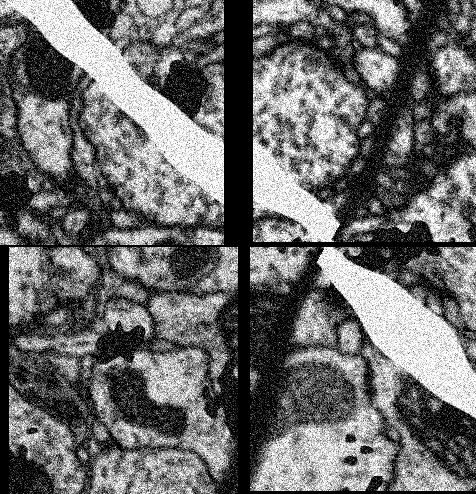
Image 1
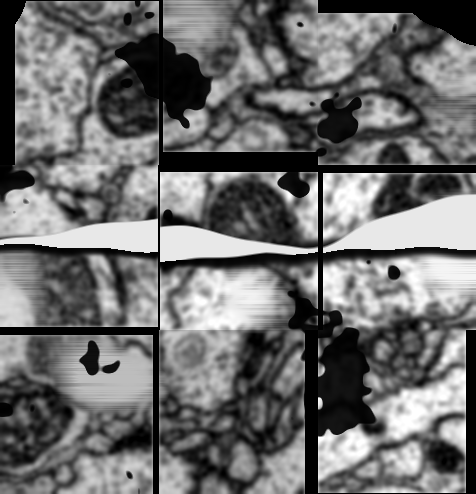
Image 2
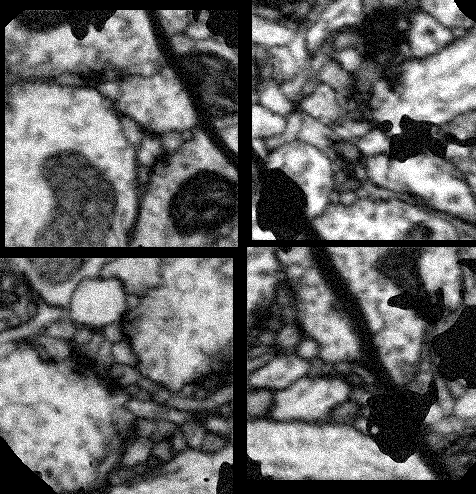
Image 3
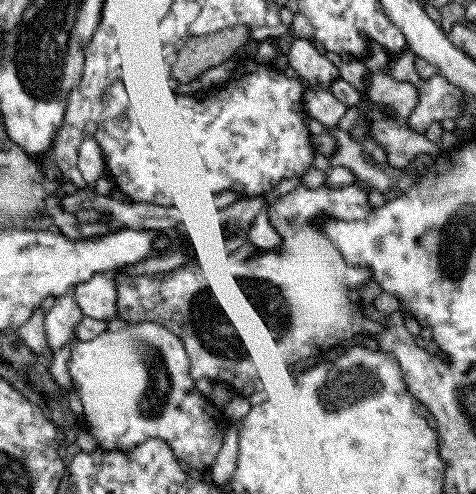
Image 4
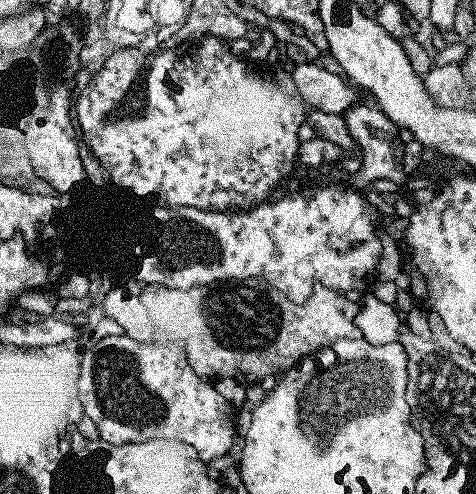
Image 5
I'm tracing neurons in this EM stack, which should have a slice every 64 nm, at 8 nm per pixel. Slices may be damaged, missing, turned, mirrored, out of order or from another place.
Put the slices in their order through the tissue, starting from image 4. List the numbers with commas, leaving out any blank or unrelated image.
4, 1, 5, 3, 2

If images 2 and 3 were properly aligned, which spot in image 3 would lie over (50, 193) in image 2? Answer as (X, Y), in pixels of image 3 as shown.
(118, 116)

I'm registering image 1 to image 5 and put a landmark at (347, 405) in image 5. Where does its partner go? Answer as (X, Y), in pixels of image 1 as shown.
(299, 411)

